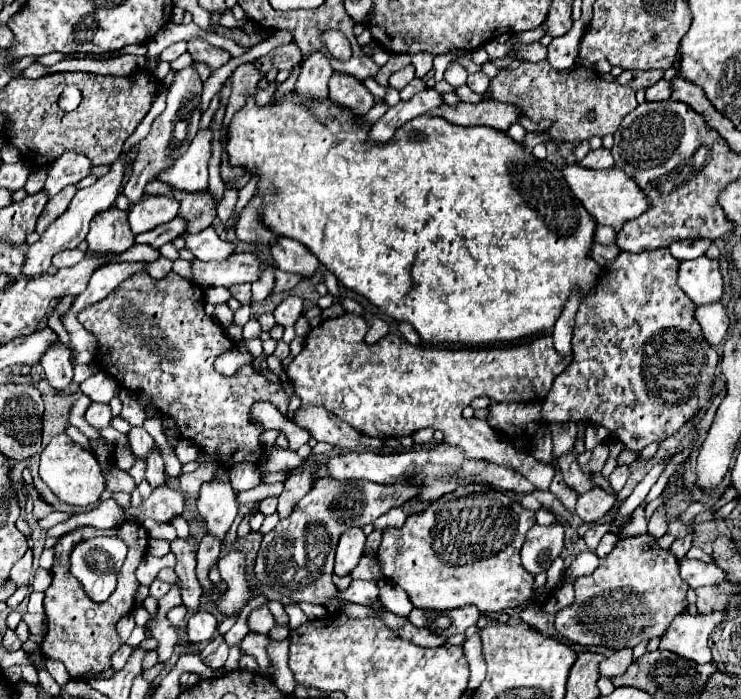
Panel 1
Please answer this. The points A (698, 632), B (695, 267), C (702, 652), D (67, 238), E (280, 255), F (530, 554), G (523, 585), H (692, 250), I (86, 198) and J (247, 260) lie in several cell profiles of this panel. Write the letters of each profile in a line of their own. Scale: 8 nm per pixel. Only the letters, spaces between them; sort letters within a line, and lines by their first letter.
A C
B
D I
E
F
G
H
J

